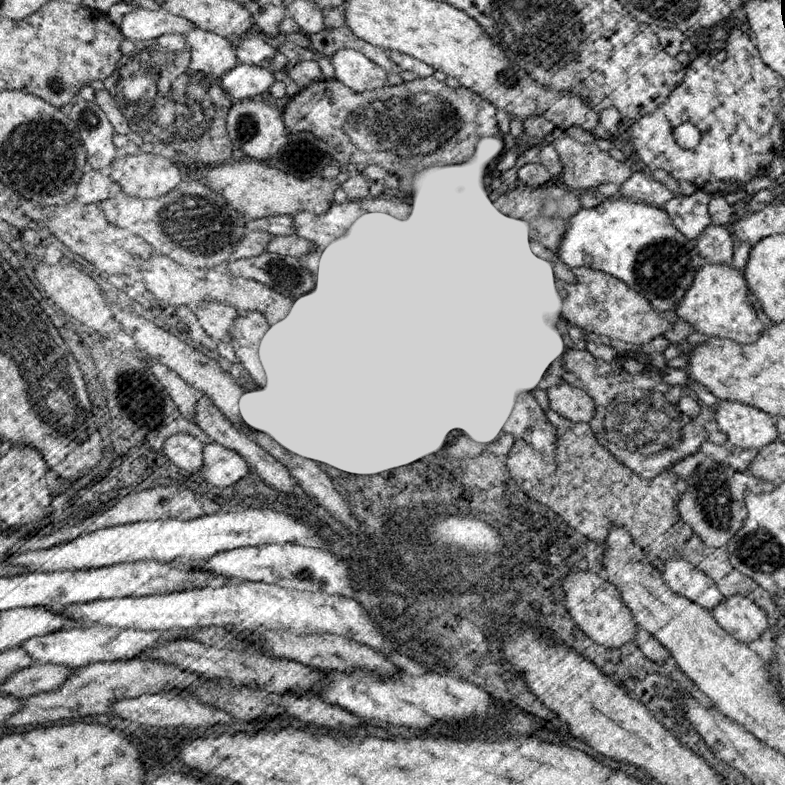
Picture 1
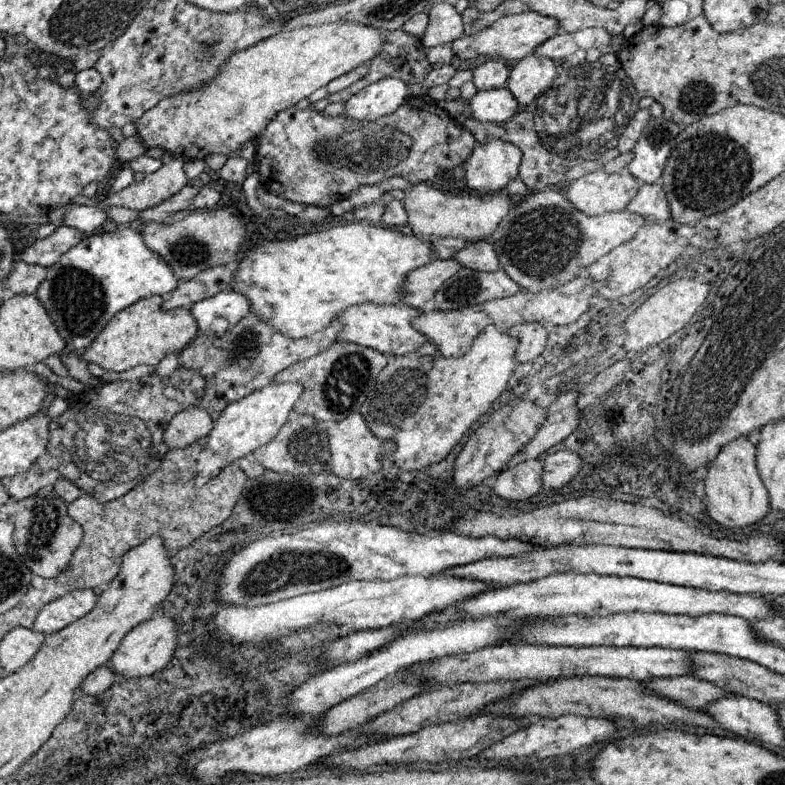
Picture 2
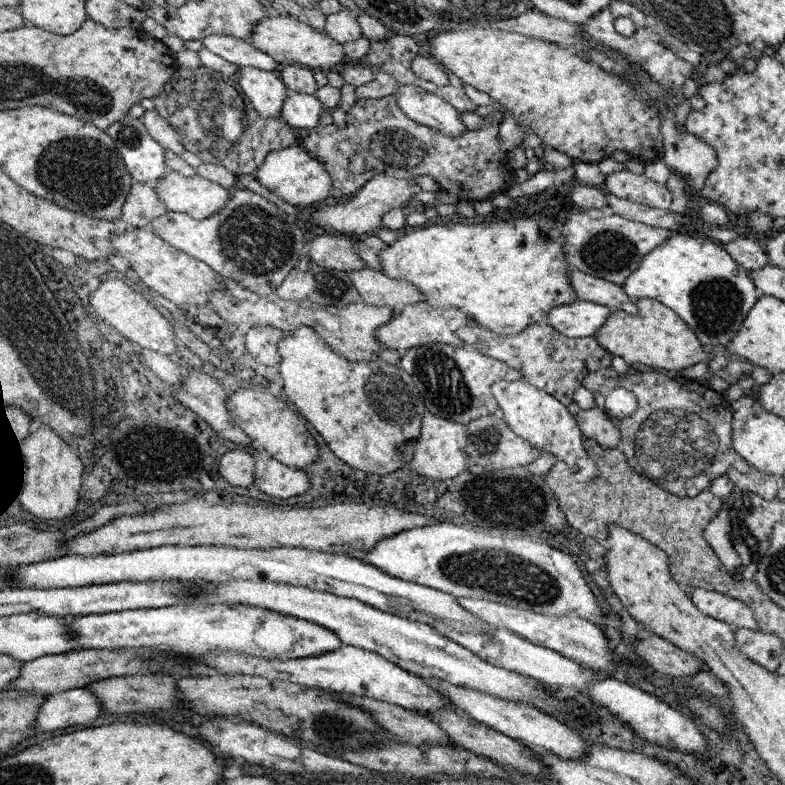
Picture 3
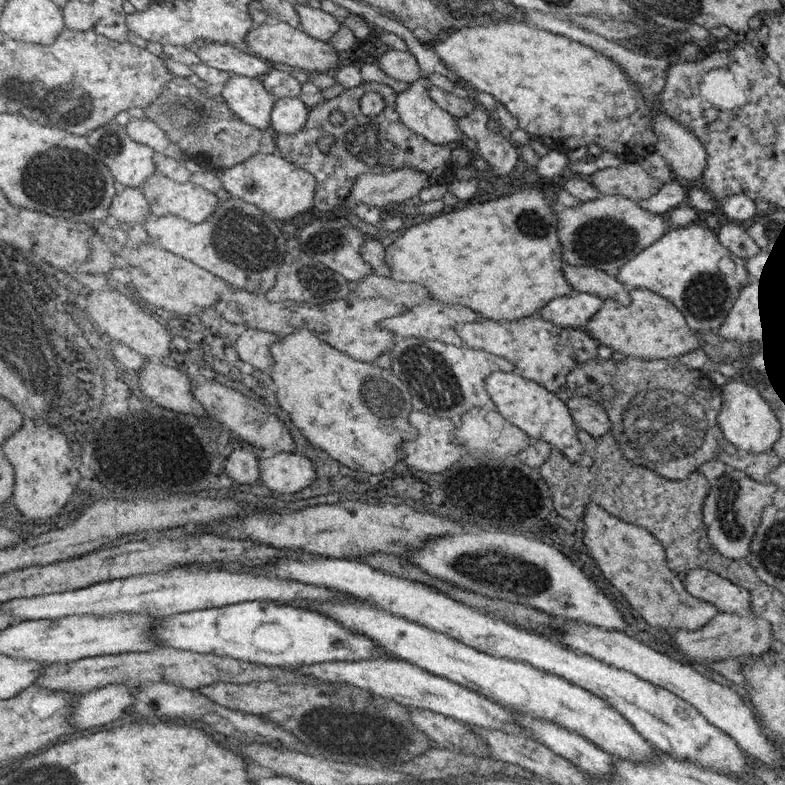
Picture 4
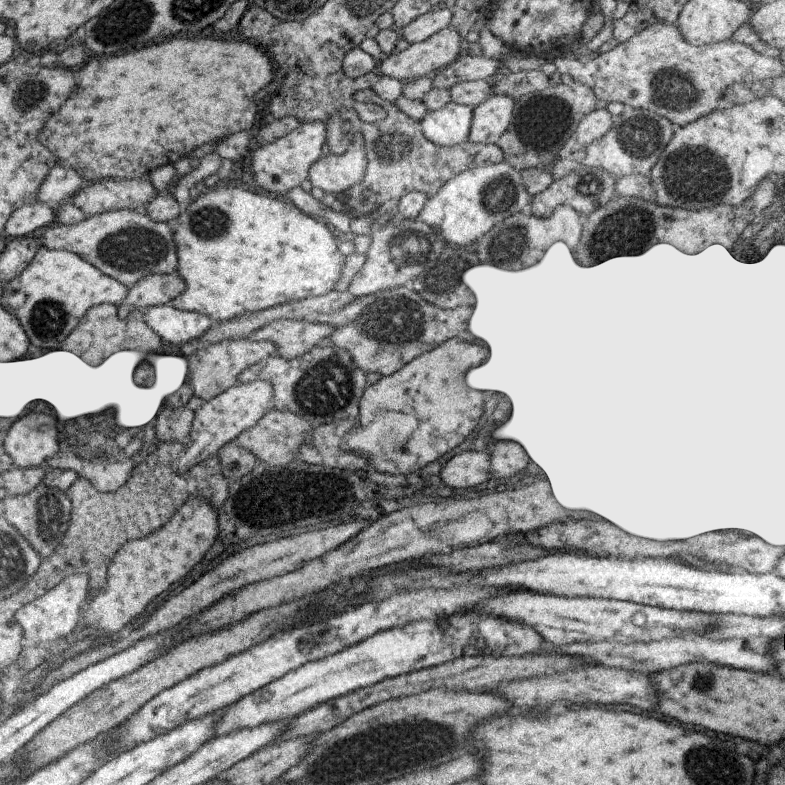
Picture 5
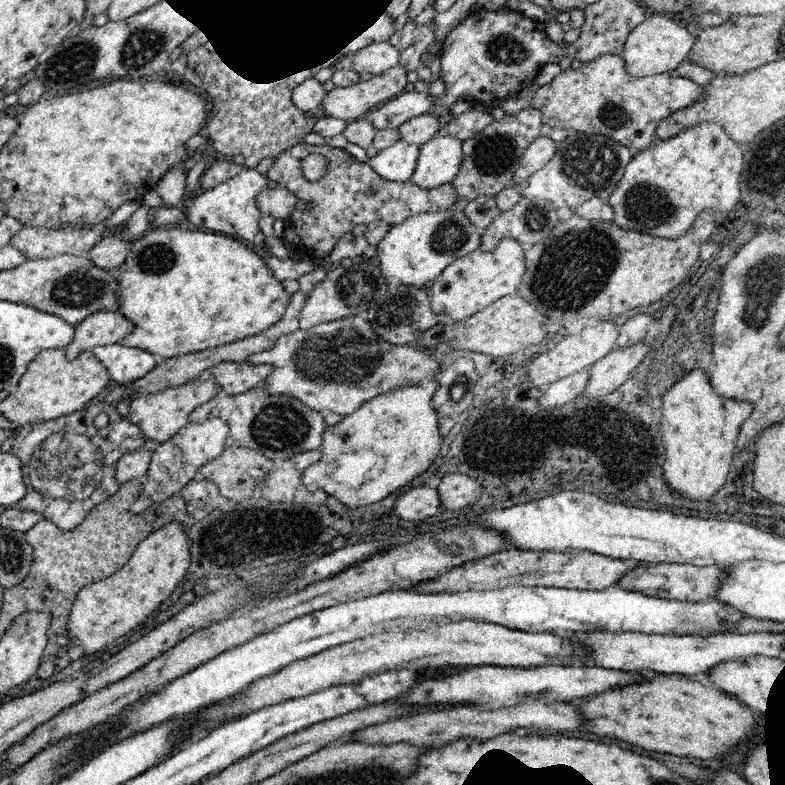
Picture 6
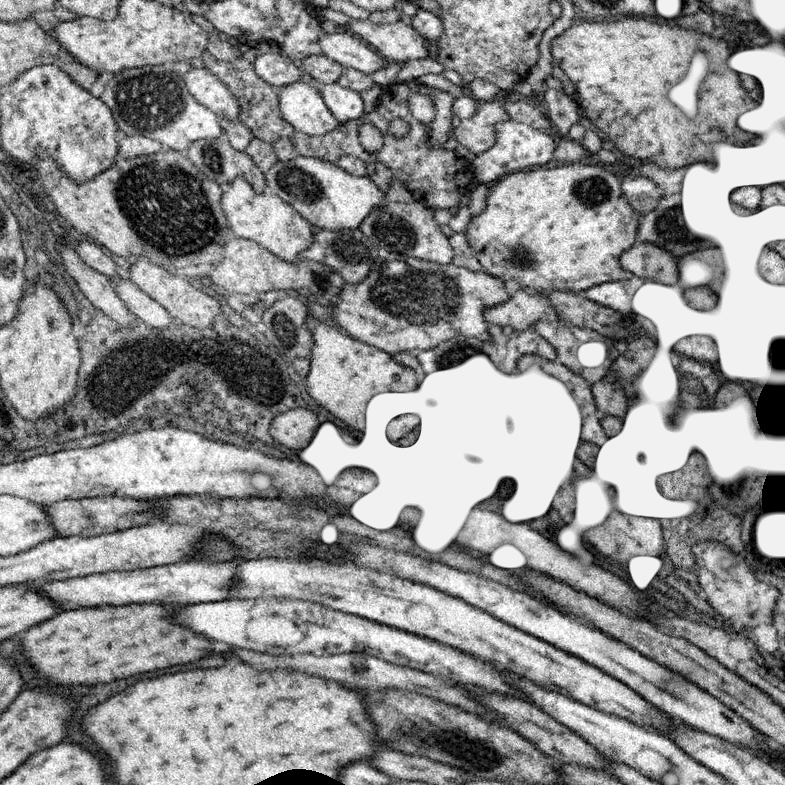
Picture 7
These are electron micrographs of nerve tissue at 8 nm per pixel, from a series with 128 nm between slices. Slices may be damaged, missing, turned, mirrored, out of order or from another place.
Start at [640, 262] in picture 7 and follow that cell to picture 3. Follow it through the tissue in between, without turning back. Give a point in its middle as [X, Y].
[588, 288]

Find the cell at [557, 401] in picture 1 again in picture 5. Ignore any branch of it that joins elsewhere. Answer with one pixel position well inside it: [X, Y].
[173, 424]

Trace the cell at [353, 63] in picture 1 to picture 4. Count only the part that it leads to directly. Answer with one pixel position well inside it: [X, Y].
[416, 108]

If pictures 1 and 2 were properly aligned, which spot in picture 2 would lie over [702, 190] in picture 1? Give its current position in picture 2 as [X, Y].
[51, 218]

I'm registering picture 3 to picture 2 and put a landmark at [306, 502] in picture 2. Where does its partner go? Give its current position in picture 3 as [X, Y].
[478, 502]

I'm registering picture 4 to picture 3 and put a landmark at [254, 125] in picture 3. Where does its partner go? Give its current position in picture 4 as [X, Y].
[230, 127]

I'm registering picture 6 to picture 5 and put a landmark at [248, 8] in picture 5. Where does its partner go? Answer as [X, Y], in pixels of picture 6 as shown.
[198, 46]

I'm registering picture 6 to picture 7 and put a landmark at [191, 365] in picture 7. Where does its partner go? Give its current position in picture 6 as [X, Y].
[548, 427]

